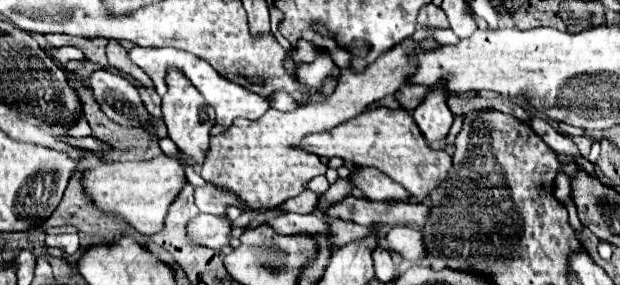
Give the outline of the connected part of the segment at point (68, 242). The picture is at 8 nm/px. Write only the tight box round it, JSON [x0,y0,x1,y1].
[46,234,79,255]

